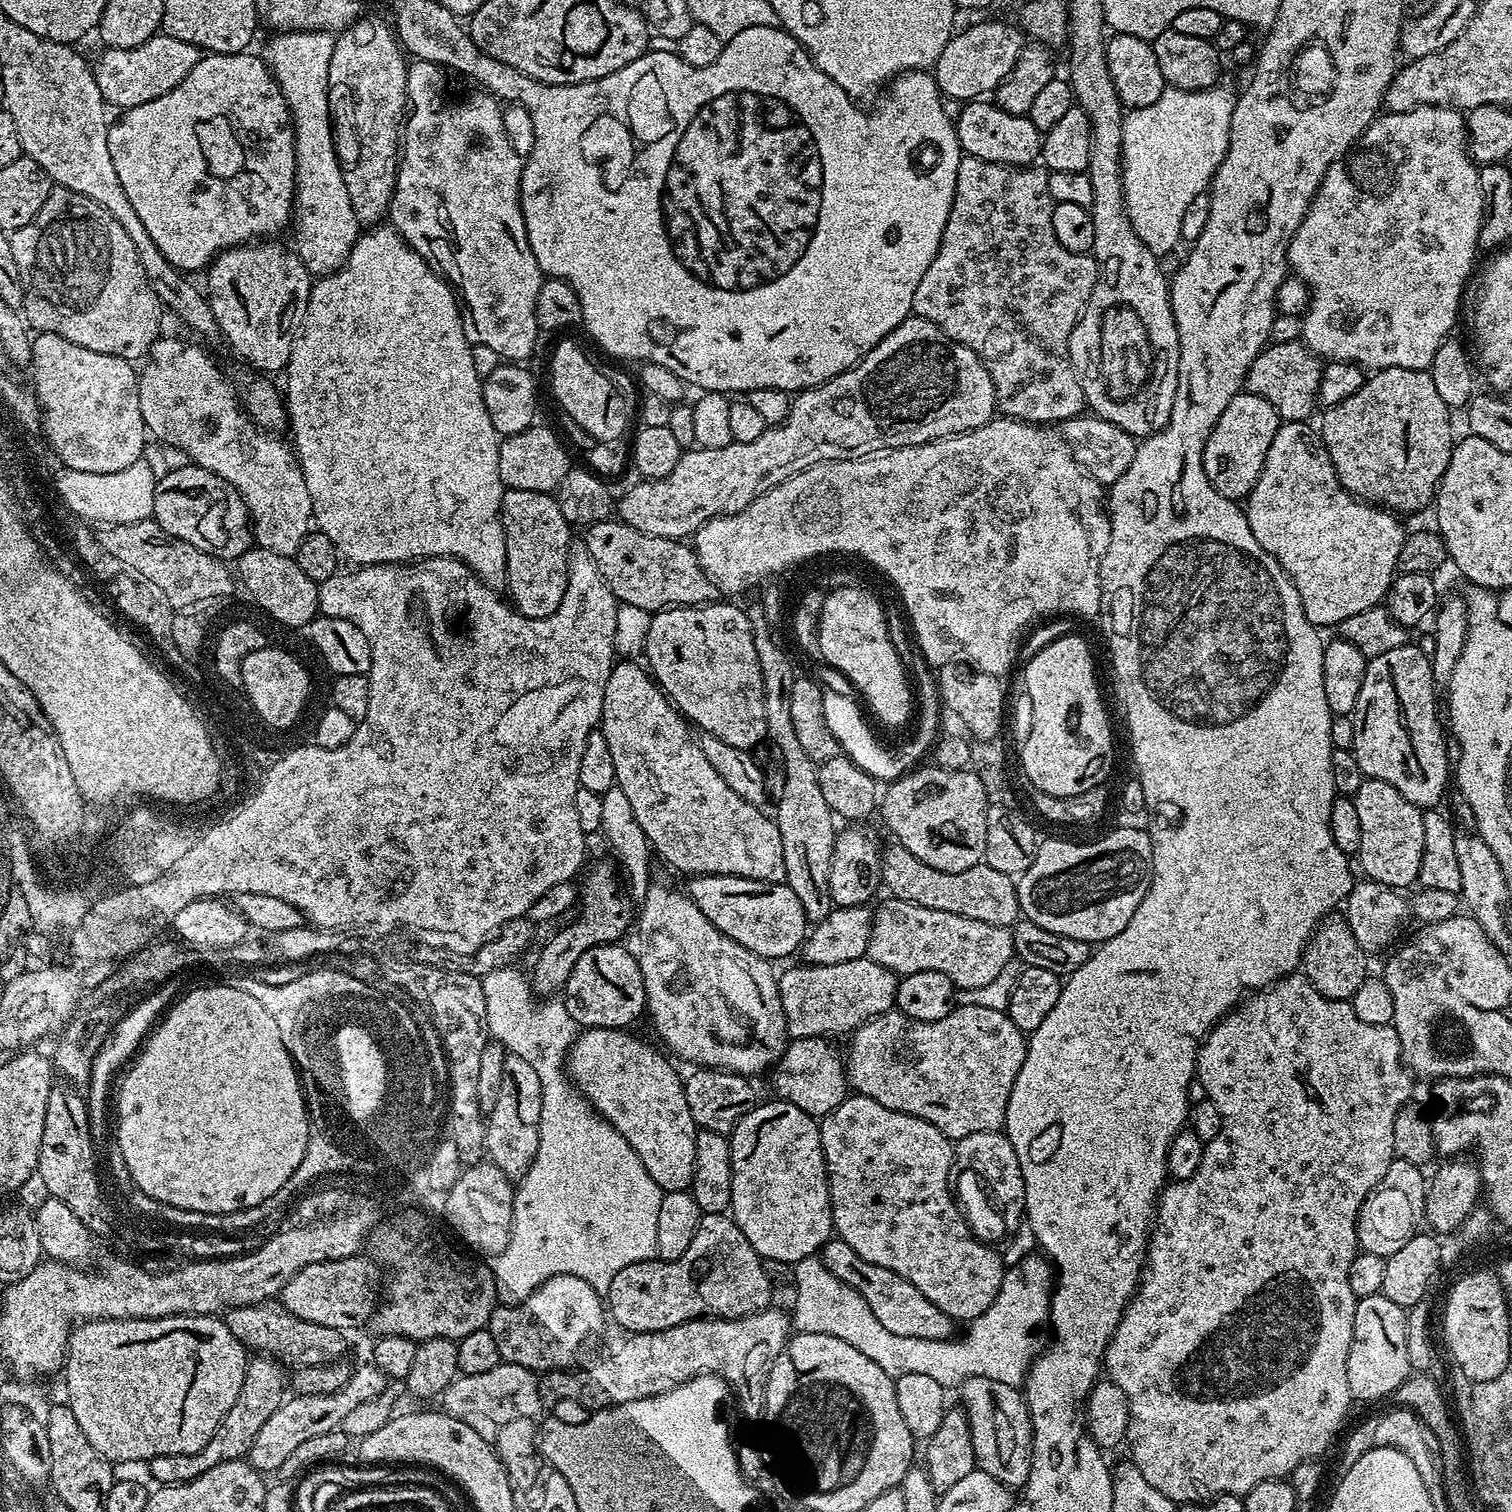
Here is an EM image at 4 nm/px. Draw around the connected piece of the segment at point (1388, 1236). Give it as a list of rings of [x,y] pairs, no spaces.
[[[1399,1158],[1390,1162],[1390,1170],[1370,1190],[1366,1202],[1362,1202],[1360,1216],[1356,1221],[1357,1245],[1361,1251],[1378,1254],[1387,1259],[1395,1250],[1404,1246],[1409,1238],[1419,1229],[1418,1224],[1424,1220],[1424,1203],[1426,1202],[1426,1176],[1423,1176],[1421,1165],[1411,1164]]]

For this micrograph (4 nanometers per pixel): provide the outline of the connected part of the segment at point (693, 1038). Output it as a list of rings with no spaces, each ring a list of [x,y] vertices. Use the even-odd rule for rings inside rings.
[[[652,884],[644,892],[644,901],[639,901],[638,915],[634,920],[634,933],[636,932],[636,948],[634,947],[634,955],[638,962],[638,970],[642,970],[642,982],[646,990],[647,1019],[652,1019],[652,1024],[656,1027],[656,1032],[660,1035],[659,1043],[677,1061],[685,1060],[688,1064],[696,1064],[700,1070],[719,1070],[722,1072],[732,1072],[735,1076],[745,1078],[753,1078],[752,1076],[760,1076],[764,1071],[775,1069],[780,1063],[780,1059],[784,1057],[790,1043],[788,1035],[788,1023],[786,1022],[786,1014],[782,1010],[782,998],[780,997],[780,982],[778,972],[769,961],[763,956],[754,954],[750,950],[746,950],[746,946],[738,946],[738,942],[734,942],[734,938],[726,938],[726,934],[722,934],[722,930],[718,930],[714,926],[714,922],[710,922],[710,918],[706,918],[706,914],[702,914],[702,910],[698,910],[698,906],[688,895],[687,891],[676,888],[667,888],[664,884]]]

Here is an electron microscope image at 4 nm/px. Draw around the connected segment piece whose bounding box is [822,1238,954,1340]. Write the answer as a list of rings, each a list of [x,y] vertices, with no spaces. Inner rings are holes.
[[[833,1238],[824,1245],[822,1259],[832,1275],[842,1278],[842,1282],[846,1282],[850,1290],[858,1290],[858,1294],[862,1294],[866,1306],[870,1306],[874,1318],[878,1318],[878,1323],[885,1330],[902,1334],[905,1338],[953,1339],[952,1317],[938,1310],[938,1306],[934,1306],[934,1302],[930,1302],[930,1298],[922,1294],[922,1290],[910,1286],[910,1282],[906,1282],[902,1274],[894,1274],[894,1270],[886,1270],[886,1266],[874,1266],[874,1262],[866,1262],[839,1238]]]

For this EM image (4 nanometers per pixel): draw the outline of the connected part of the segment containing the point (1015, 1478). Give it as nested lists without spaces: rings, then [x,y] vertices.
[[[981,1376],[964,1380],[959,1392],[971,1427],[977,1469],[1013,1490],[1021,1489],[1028,1483],[1033,1446],[1032,1419],[1029,1418],[1023,1393],[1005,1383]]]

